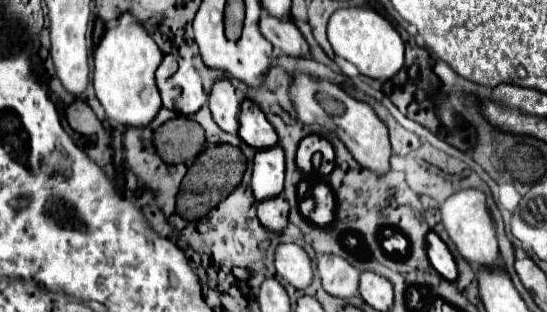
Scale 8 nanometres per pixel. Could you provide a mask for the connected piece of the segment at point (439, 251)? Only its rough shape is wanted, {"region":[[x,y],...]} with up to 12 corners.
{"region":[[430,231],[426,235],[428,259],[448,281],[458,269],[446,243]]}

